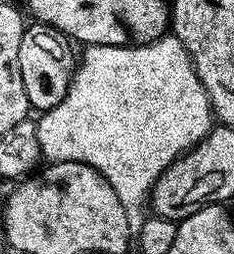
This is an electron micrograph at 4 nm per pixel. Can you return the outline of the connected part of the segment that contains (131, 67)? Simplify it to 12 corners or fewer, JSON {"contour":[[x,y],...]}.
{"contour":[[173,33],[86,47],[37,120],[96,169],[130,230],[216,116]]}

